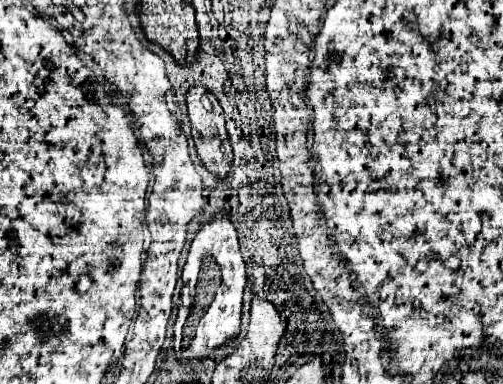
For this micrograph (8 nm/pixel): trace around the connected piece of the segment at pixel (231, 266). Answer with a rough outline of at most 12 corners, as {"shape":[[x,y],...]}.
{"shape":[[219,212],[189,246],[173,338],[177,360],[237,336],[247,278]]}

